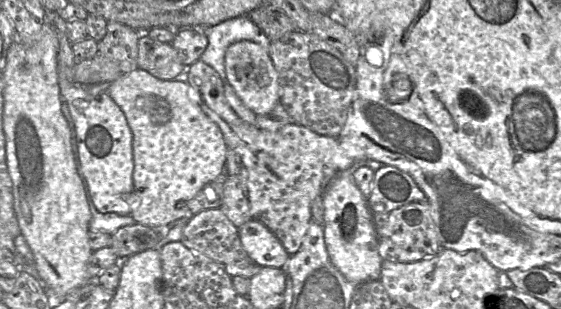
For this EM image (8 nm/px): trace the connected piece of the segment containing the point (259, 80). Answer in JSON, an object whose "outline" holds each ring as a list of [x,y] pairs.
{"outline":[[[242,40],[231,44],[225,53],[226,80],[234,89],[243,104],[256,115],[270,113],[280,102],[278,73],[269,52],[261,45]]]}

